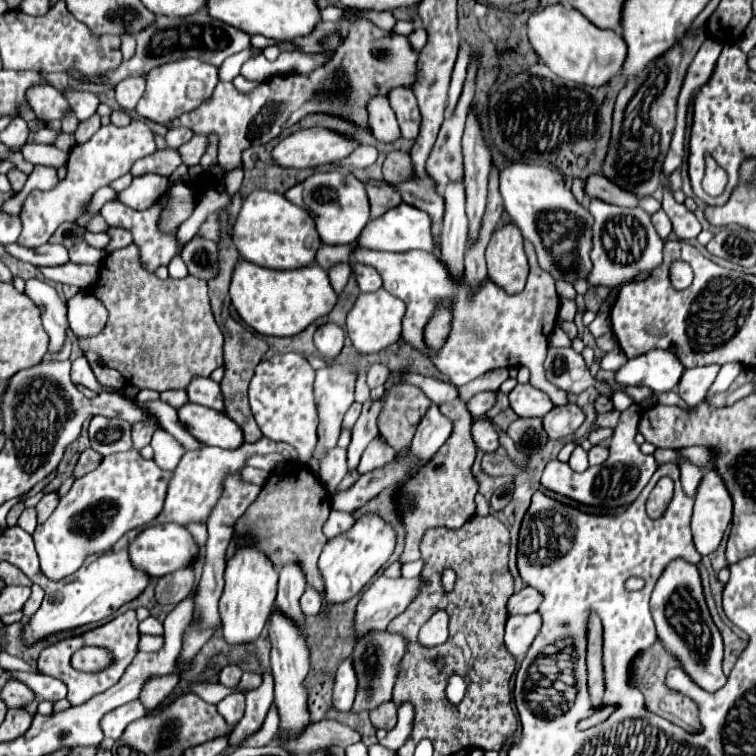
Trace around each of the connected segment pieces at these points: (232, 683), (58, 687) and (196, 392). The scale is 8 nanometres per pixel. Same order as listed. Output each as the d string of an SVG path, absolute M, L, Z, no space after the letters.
M226 665L220 671L220 683L224 683L226 687L238 687L240 677L242 677L242 669L236 665Z
M10 671L10 675L22 681L24 685L28 685L34 691L34 695L40 699L58 701L66 697L66 685L56 677L42 675L42 673L22 673L22 671Z
M202 375L192 377L192 381L186 385L186 393L188 393L188 401L190 403L212 407L216 411L222 411L224 409L220 387L210 377L202 377Z

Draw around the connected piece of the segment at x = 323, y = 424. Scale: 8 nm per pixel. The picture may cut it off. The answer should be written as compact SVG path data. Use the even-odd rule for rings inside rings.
M332 365L328 369L318 369L316 371L316 379L314 379L314 403L318 409L318 443L312 451L312 457L306 461L306 465L310 467L310 471L320 477L320 459L326 455L328 449L336 447L336 441L340 437L340 423L344 413L348 411L348 407L354 401L354 383L356 377L352 375L354 365L348 365L348 369L344 365Z

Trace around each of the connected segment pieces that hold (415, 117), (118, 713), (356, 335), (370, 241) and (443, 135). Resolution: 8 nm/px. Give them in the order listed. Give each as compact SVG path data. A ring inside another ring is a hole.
M402 85L394 87L388 93L388 101L390 101L390 107L396 113L402 135L406 139L416 139L416 131L420 127L420 111L418 111L418 105L416 105L414 91L410 87L402 87Z
M134 699L134 701L126 703L126 705L120 705L120 707L112 709L112 711L108 711L108 713L102 717L100 727L102 727L102 731L104 731L106 737L118 739L128 723L132 723L134 719L140 719L140 717L144 717L144 715L146 715L144 705L142 705L138 699Z
M380 289L374 293L360 293L354 301L352 311L348 313L346 325L348 325L348 337L356 351L360 353L380 353L394 345L400 339L400 323L404 319L404 303L390 295L388 291Z
M400 203L396 209L388 211L376 221L370 221L368 227L360 235L360 245L364 249L374 249L374 251L394 251L394 253L404 253L412 249L422 249L422 251L434 251L440 247L440 243L434 241L432 233L432 219L426 211L420 211L412 205Z
M468 69L468 79L464 83L462 97L456 105L456 111L452 117L444 119L442 129L438 133L438 139L434 143L434 149L428 157L428 171L436 179L440 187L444 187L450 181L462 179L464 167L462 167L462 131L464 131L464 121L468 113L468 105L474 97L474 87L472 87L472 69Z

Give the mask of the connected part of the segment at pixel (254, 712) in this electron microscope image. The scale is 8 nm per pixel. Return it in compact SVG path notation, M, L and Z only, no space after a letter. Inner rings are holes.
M266 673L264 675L264 683L258 689L244 691L244 697L246 697L246 713L244 713L242 721L234 727L234 731L230 735L230 745L238 747L244 737L256 733L262 727L264 717L268 713L268 707L270 707L272 699L274 699L272 687L274 687L272 675Z

